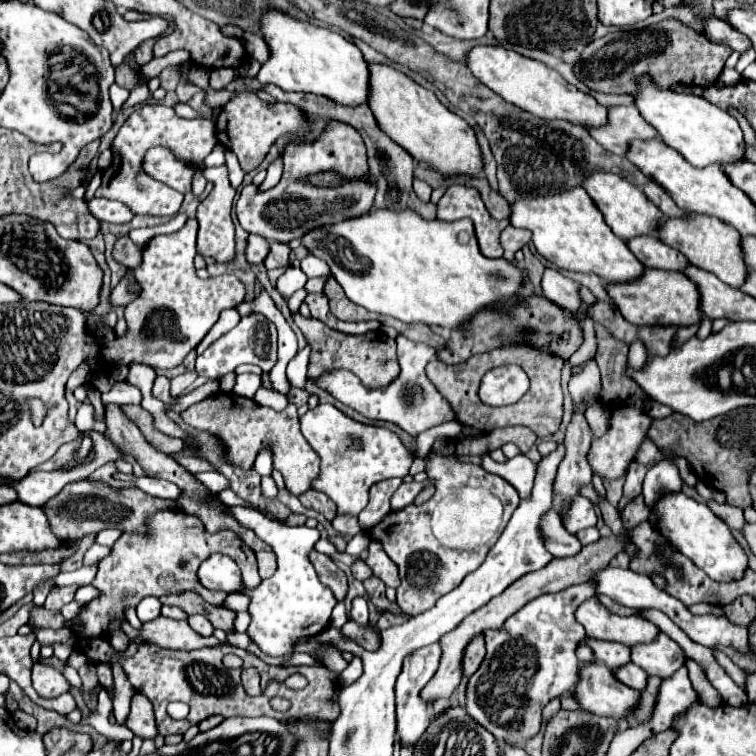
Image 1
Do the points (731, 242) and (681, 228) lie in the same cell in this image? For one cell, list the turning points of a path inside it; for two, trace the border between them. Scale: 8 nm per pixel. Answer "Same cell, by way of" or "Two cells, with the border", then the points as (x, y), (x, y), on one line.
Same cell, by way of (705, 245)

